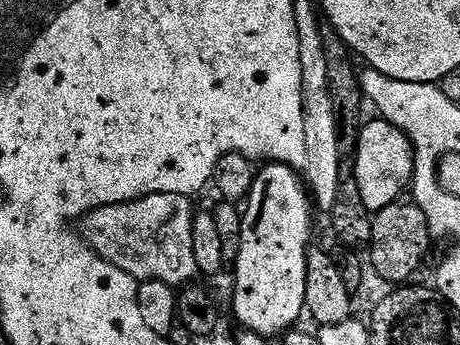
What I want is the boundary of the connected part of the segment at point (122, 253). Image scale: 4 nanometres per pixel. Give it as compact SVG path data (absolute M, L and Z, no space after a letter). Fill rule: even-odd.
M162 192L149 194L139 200L130 200L124 204L110 204L98 208L83 217L81 235L85 243L105 262L125 270L134 280L156 280L165 282L176 290L190 285L194 276L200 275L197 258L193 258L193 222L196 205L191 205L192 197L182 192Z

